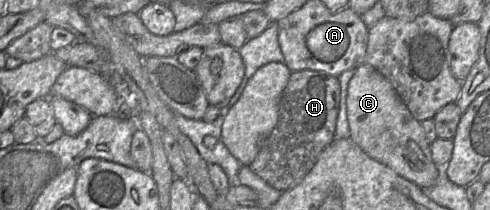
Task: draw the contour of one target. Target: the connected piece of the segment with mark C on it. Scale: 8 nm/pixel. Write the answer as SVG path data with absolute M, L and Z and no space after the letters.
M367 63L356 67L349 81L347 119L349 138L371 158L421 188L437 182L441 169L432 160L421 122L412 116L390 81Z

